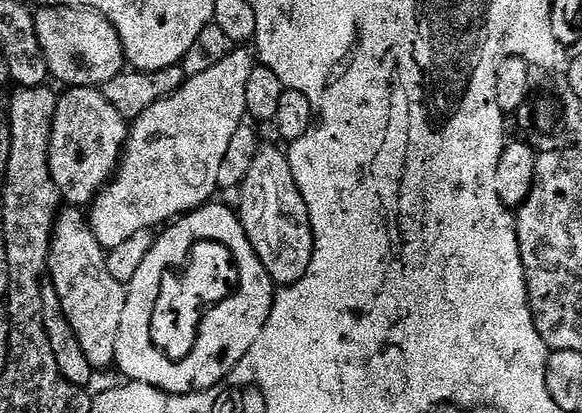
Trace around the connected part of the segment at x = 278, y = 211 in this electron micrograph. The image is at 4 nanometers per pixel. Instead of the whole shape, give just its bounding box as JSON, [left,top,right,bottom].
[237,145,310,254]

